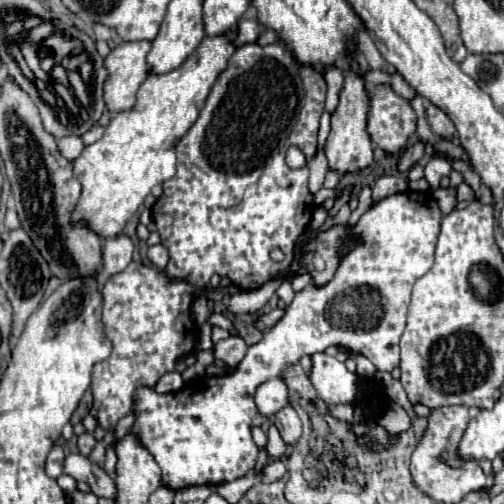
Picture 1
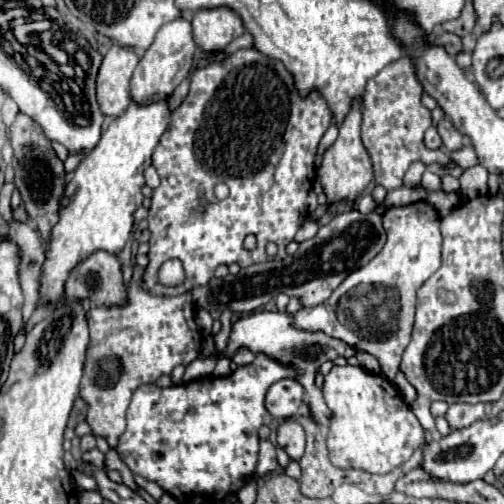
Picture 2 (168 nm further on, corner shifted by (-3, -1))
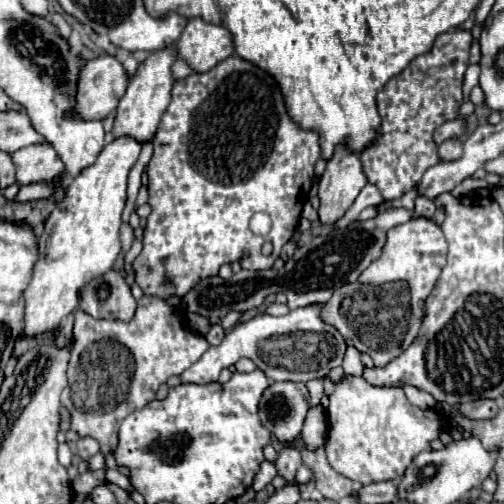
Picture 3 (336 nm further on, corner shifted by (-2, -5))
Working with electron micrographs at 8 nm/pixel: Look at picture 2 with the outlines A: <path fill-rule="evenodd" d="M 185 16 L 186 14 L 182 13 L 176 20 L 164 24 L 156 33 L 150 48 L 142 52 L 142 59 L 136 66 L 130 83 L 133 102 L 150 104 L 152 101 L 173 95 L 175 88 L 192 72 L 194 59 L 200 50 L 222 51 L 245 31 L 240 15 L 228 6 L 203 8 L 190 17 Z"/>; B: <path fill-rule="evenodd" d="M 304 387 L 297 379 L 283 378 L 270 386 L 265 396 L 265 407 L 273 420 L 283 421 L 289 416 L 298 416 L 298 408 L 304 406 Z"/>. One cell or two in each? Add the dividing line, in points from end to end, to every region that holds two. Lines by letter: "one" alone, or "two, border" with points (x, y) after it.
A: two, border (190, 17), (192, 33), (199, 50)
B: one

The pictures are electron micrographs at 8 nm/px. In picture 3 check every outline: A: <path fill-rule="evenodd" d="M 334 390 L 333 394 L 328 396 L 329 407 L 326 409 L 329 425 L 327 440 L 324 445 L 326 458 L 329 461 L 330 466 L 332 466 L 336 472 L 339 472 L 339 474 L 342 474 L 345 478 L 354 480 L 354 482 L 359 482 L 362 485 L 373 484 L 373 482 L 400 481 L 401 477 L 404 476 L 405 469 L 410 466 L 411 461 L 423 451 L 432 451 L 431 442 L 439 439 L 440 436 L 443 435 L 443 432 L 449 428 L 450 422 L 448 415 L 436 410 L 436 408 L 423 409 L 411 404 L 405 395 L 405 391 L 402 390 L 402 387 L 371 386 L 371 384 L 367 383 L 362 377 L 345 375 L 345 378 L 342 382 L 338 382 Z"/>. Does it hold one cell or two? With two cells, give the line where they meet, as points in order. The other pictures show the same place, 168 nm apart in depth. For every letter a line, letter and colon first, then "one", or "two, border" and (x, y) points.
A: one

